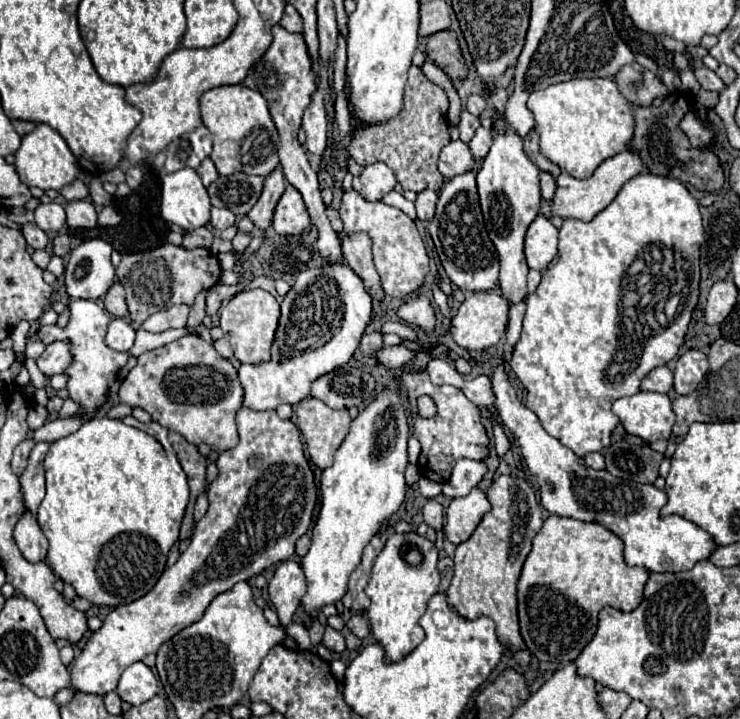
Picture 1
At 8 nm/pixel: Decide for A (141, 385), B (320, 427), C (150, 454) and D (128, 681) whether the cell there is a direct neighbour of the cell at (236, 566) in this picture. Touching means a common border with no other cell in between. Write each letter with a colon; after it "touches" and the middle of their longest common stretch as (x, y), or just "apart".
A: touches (237, 431)
B: touches (302, 441)
C: touches (143, 594)
D: touches (122, 673)

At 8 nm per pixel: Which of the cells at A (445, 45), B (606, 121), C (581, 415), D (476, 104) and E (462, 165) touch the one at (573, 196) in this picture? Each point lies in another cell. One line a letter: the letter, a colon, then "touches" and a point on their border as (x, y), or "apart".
A: apart
B: touches (596, 167)
C: touches (605, 206)
D: apart
E: apart

